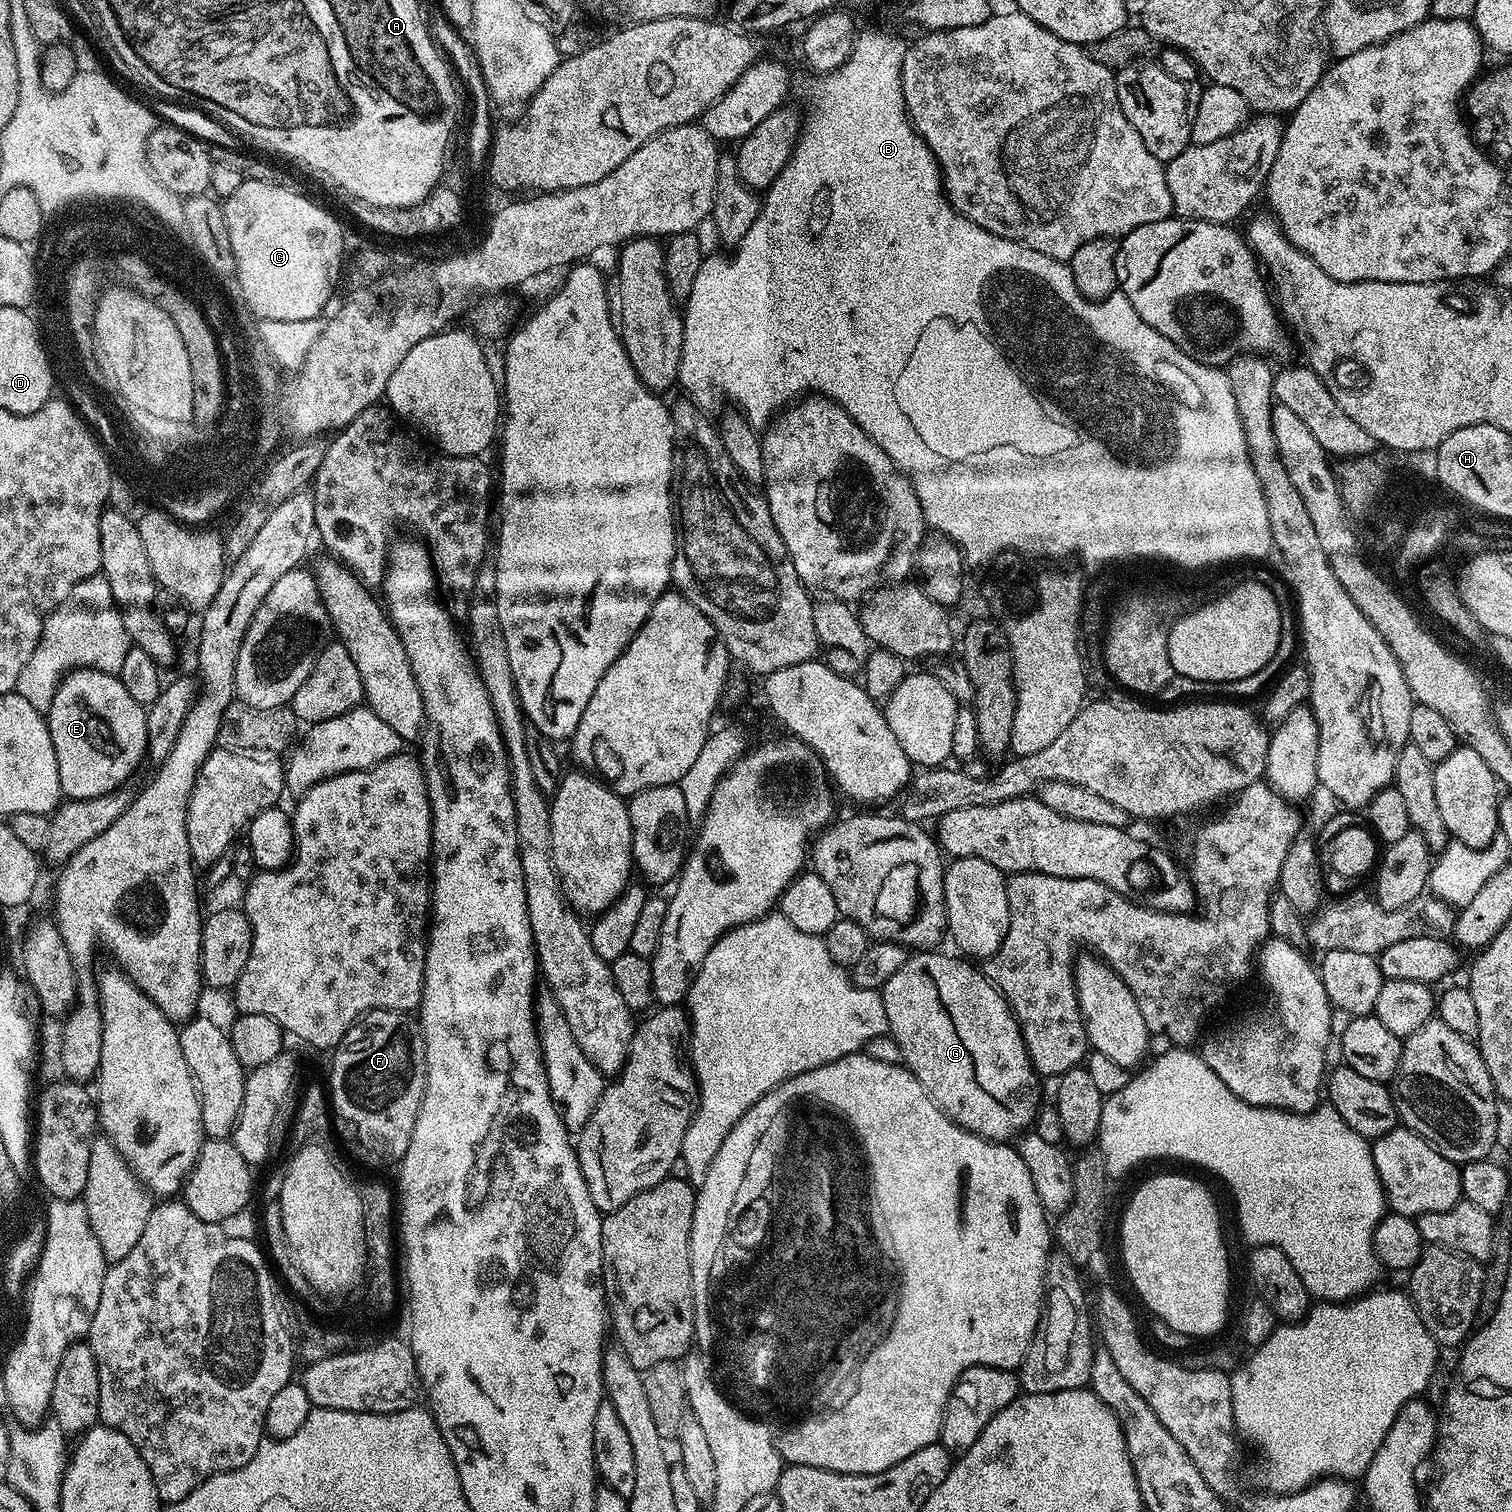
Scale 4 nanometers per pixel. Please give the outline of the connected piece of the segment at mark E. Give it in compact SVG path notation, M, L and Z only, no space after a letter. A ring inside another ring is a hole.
M74 670L65 675L46 713L61 793L69 801L99 800L123 789L148 755L147 722L145 709L130 698L119 675L95 670Z

